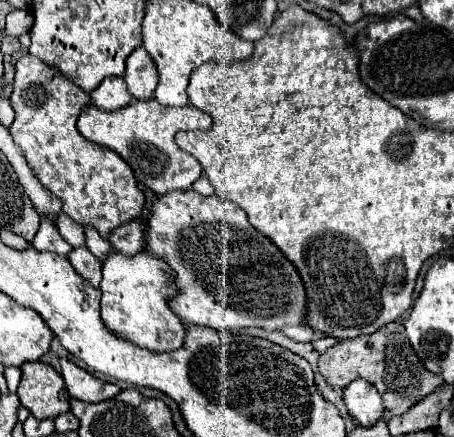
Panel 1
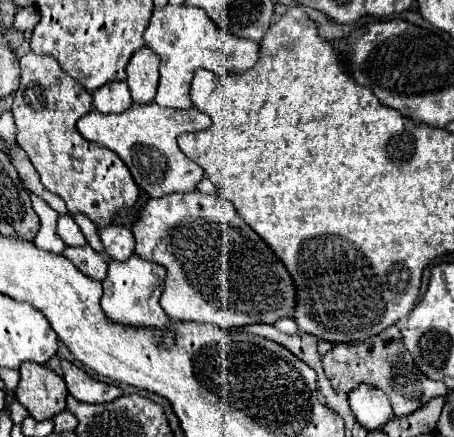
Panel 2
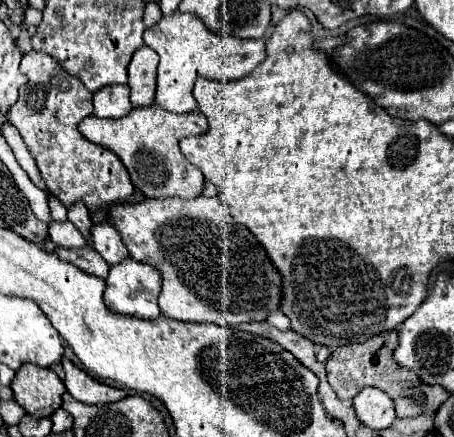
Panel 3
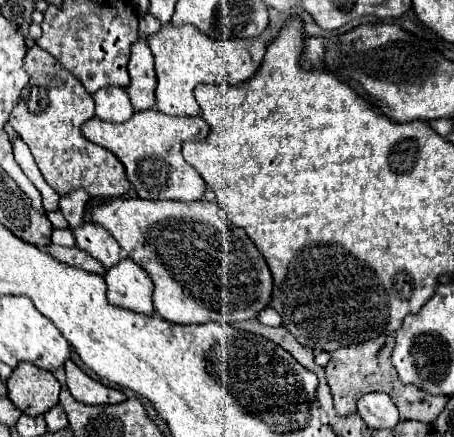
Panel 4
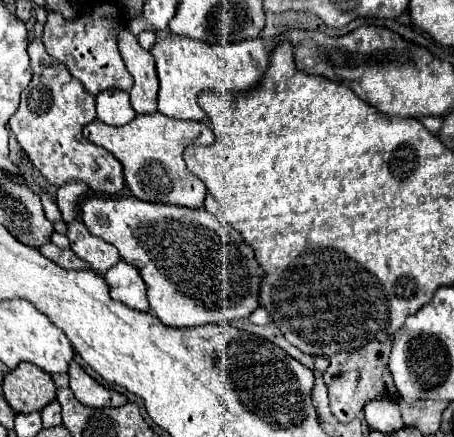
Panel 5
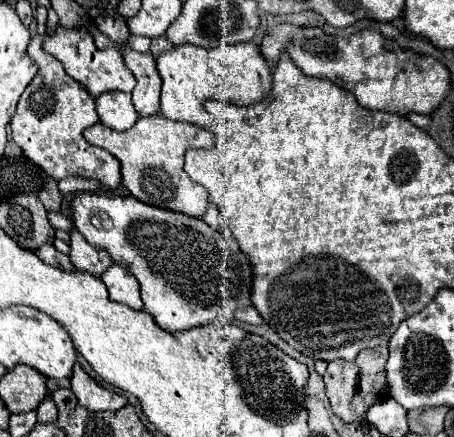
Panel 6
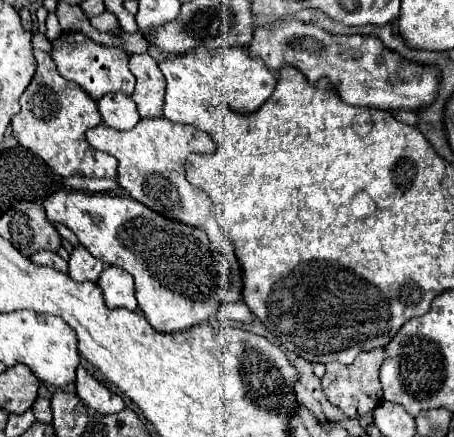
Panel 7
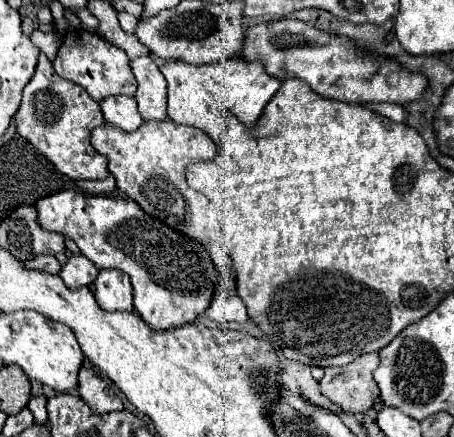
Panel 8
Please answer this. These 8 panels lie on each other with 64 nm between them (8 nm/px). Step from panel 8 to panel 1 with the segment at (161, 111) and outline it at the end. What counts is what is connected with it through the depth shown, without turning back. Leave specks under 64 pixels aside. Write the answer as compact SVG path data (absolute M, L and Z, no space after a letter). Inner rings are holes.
M136 48L128 56L124 80L128 84L128 92L136 100L150 100L154 96L154 88L158 84L158 70L144 48Z

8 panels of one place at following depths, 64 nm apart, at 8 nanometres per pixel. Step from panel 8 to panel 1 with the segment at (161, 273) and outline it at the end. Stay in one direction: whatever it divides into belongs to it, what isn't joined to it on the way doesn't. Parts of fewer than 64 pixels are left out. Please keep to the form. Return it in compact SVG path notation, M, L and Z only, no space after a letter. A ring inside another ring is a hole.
M194 190L168 192L152 204L152 214L146 222L144 250L154 258L162 258L176 272L176 296L168 298L170 310L184 324L200 324L216 330L238 330L238 328L264 328L280 330L288 324L300 324L304 320L304 284L292 268L292 262L252 224L248 224L246 212L220 196L202 196Z

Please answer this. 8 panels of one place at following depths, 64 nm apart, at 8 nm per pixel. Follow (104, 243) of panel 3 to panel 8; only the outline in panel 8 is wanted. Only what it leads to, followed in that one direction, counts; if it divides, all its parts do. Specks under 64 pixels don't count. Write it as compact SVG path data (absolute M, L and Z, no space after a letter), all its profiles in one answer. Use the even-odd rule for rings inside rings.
M82 254L70 256L68 262L60 270L60 278L64 284L68 284L68 288L92 286L92 280L96 274L98 274L98 268L92 262L84 260Z

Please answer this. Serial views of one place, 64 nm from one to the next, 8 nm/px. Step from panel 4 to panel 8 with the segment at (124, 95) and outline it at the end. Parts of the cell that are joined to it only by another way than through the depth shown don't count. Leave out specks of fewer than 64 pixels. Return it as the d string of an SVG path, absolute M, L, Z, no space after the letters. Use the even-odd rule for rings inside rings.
M112 96L100 102L100 108L104 112L104 118L108 124L114 124L122 130L134 132L140 128L144 118L140 116L136 108L136 100L130 96Z

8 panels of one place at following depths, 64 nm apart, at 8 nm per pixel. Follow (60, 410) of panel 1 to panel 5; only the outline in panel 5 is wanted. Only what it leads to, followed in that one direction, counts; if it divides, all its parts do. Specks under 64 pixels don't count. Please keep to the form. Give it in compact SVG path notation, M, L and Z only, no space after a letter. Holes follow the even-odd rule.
M20 362L12 372L4 376L2 394L14 412L40 412L56 398L56 386L44 370L34 364Z

